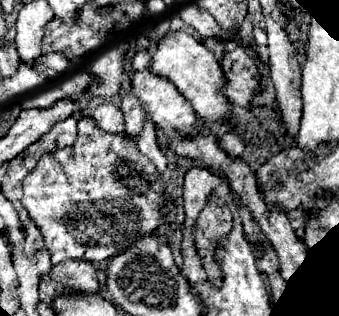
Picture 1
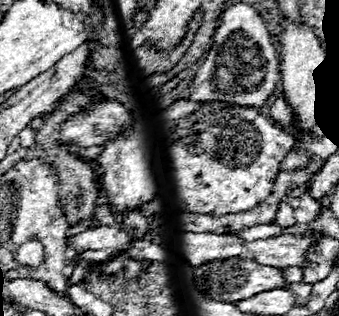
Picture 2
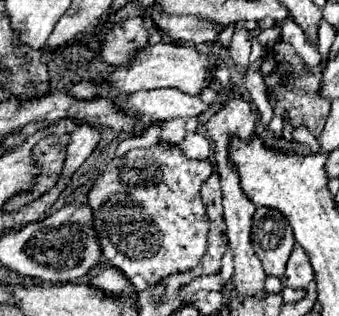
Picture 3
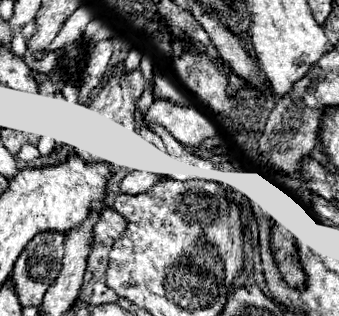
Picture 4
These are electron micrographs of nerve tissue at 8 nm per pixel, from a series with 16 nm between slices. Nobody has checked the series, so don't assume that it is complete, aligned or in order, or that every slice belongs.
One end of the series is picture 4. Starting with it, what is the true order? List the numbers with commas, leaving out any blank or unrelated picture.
4, 1, 3, 2

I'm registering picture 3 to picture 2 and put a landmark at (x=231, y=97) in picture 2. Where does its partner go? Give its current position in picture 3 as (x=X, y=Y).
(x=92, y=235)

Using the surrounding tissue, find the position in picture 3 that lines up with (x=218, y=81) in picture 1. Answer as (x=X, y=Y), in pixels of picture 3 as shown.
(x=134, y=57)

